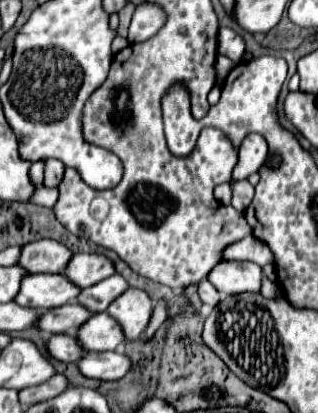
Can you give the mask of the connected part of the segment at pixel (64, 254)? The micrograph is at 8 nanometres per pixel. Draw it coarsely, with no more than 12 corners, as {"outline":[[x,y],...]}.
{"outline":[[57,240],[21,246],[17,266],[61,274],[71,250]]}

